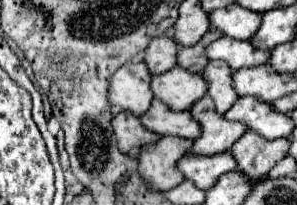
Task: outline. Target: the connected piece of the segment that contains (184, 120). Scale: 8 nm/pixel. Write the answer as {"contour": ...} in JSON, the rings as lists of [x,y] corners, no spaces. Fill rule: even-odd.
{"contour":[[[153,100],[151,108],[141,116],[143,126],[147,130],[161,136],[179,136],[187,140],[199,138],[199,124],[191,118],[189,112],[171,112],[161,100]]]}

